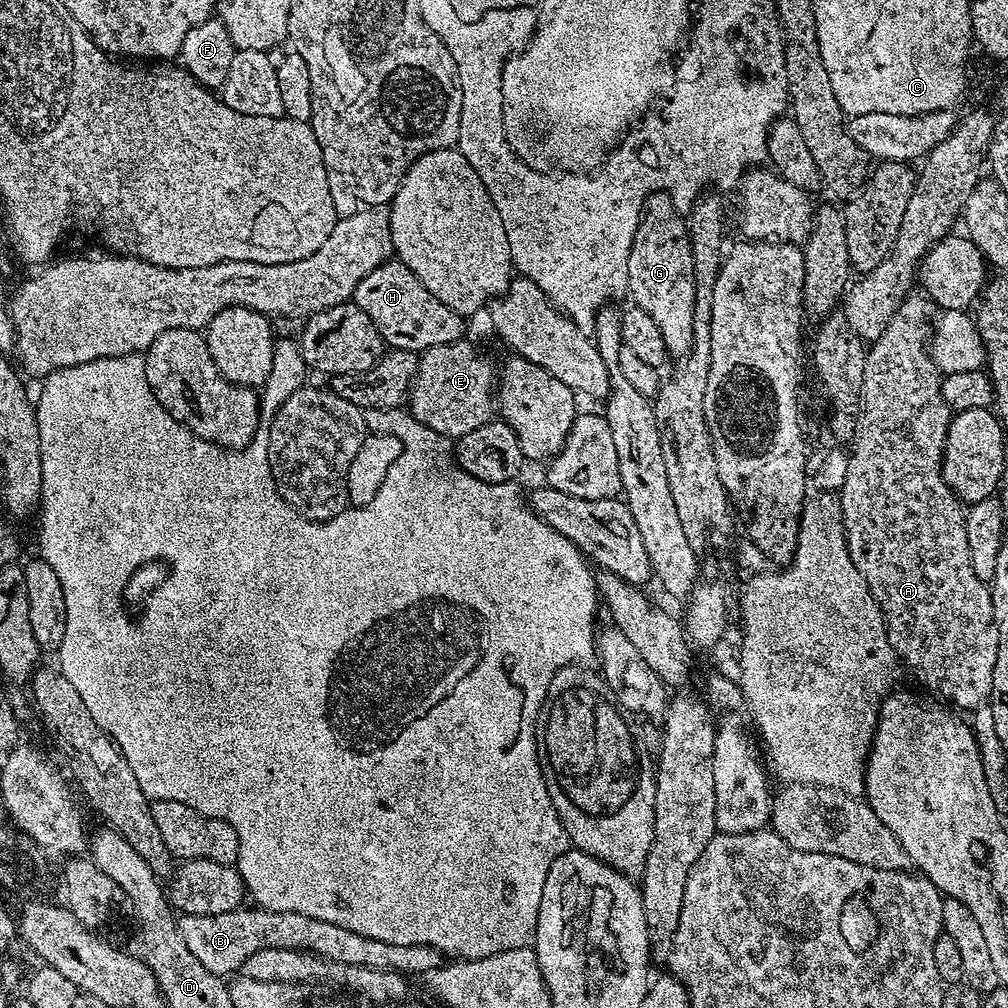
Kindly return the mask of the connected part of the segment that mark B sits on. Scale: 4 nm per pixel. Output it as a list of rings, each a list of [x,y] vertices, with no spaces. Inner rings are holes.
[[[241,906],[226,914],[213,916],[181,915],[177,919],[177,928],[182,934],[182,940],[186,942],[187,949],[216,976],[231,977],[239,971],[246,958],[254,954],[254,950],[267,948],[309,952],[321,956],[334,966],[346,964],[362,966],[370,970],[399,972],[406,978],[420,975],[423,977],[439,968],[442,963],[440,949],[432,944],[394,946],[394,942],[378,942],[374,938],[366,938],[366,934],[354,934],[354,930],[346,930],[346,926],[337,926],[334,922],[322,922],[322,918],[310,918],[306,914],[293,912],[271,912],[268,908],[259,906],[248,907]]]

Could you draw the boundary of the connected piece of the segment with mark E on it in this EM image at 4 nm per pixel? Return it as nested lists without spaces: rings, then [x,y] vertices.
[[[465,338],[452,344],[430,346],[419,357],[406,392],[411,419],[430,426],[439,436],[455,438],[478,430],[494,416],[494,368]]]

